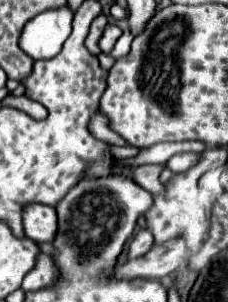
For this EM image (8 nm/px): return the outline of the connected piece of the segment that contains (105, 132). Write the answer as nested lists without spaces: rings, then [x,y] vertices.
[[[100,111],[94,115],[90,131],[92,131],[94,137],[98,137],[98,139],[102,139],[102,141],[108,141],[110,145],[112,145],[112,143],[114,143],[114,145],[126,145],[124,139],[122,139],[120,135],[116,135],[116,133],[108,127],[108,121],[104,119],[104,115],[102,115]]]

